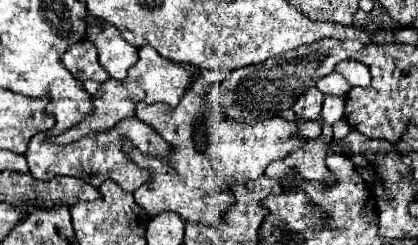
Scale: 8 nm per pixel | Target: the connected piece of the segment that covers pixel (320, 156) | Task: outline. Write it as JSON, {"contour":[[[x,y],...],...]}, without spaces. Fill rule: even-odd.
{"contour":[[[317,119],[317,123],[321,125],[323,133],[317,139],[305,139],[299,149],[293,149],[287,157],[273,161],[265,169],[267,177],[283,179],[295,175],[311,181],[331,181],[323,159],[327,157],[327,143],[333,139],[333,131],[331,125],[327,125],[323,119]]]}

